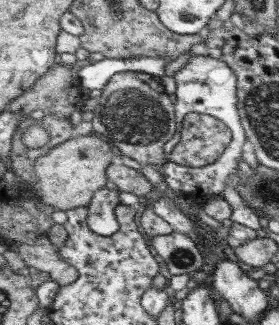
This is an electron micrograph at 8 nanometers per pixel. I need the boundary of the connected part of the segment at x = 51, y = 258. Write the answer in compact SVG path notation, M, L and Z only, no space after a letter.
M47 235L33 245L18 244L20 256L27 266L46 272L59 286L69 285L78 278L78 271L60 255L60 248L51 244Z

